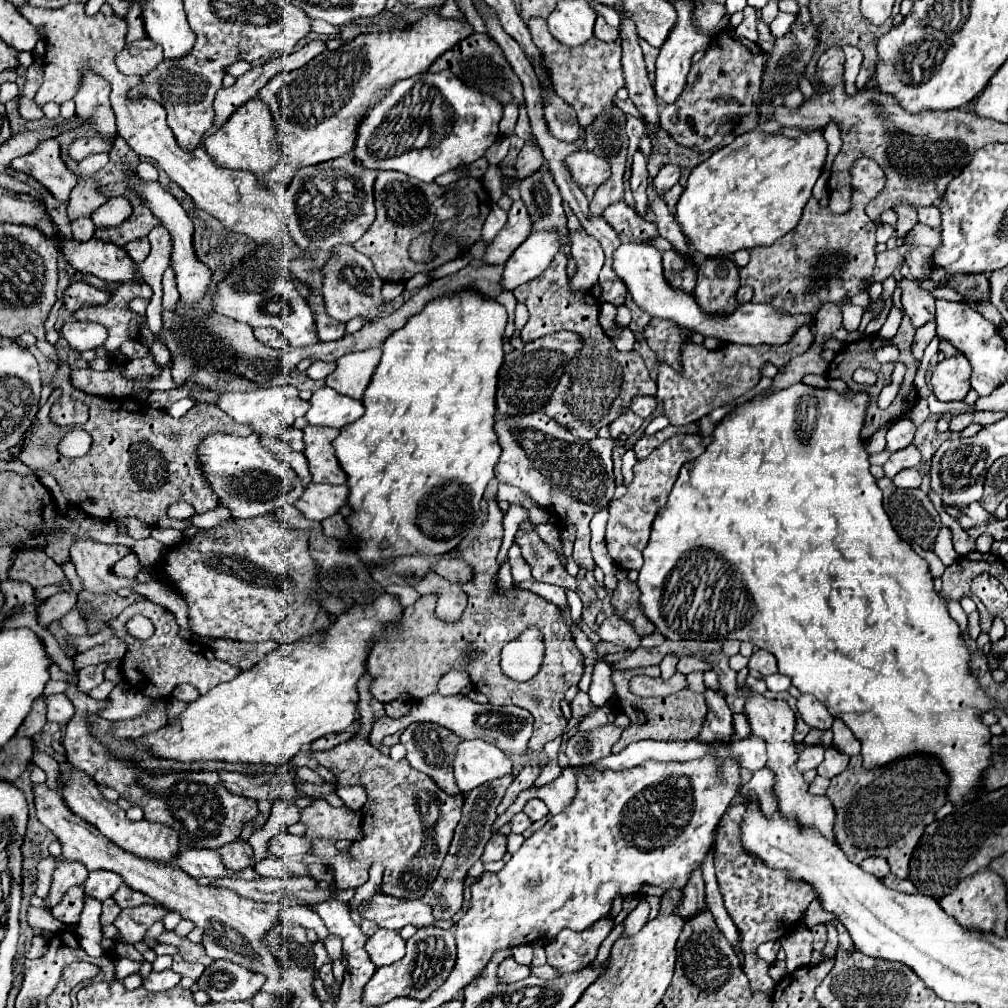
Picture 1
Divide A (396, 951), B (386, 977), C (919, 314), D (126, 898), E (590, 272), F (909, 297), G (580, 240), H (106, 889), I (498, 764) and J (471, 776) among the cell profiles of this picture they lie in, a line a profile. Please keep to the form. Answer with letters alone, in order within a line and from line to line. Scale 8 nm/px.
A
B
C F
D
E G
H
I J

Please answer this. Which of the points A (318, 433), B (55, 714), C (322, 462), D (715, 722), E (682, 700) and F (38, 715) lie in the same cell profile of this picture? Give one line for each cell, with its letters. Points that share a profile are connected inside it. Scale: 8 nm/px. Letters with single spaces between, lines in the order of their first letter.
A C
B
D
E
F

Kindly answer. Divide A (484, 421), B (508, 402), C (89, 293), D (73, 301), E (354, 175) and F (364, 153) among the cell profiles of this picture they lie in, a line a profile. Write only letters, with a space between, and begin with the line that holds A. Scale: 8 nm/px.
A
B
C D
E
F

